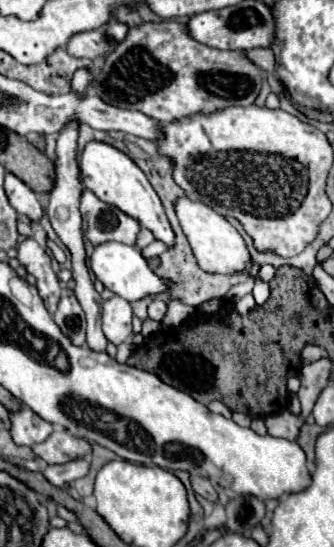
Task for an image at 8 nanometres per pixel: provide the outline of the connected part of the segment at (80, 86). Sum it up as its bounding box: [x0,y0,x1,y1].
[72,69,96,95]

